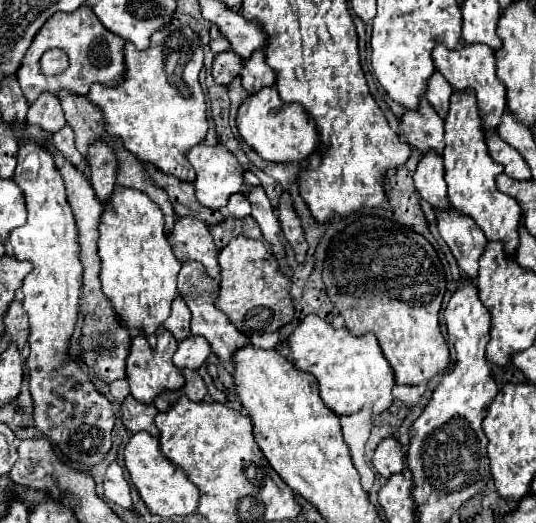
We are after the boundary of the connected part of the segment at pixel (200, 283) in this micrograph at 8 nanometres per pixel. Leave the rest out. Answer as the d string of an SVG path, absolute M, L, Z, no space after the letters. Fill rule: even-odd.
M185 263L185 265L181 267L181 271L179 271L177 283L179 283L179 295L185 299L187 307L191 307L191 315L193 315L193 319L191 319L191 333L205 337L205 339L209 341L213 353L215 353L225 365L233 367L233 355L235 355L235 351L239 351L239 349L251 345L251 341L249 341L245 335L241 335L241 333L231 325L231 321L223 315L223 311L215 309L213 301L215 301L215 295L217 295L217 291L219 291L219 283L217 283L215 279L211 279L211 277L205 273L205 267L203 267L201 263Z

